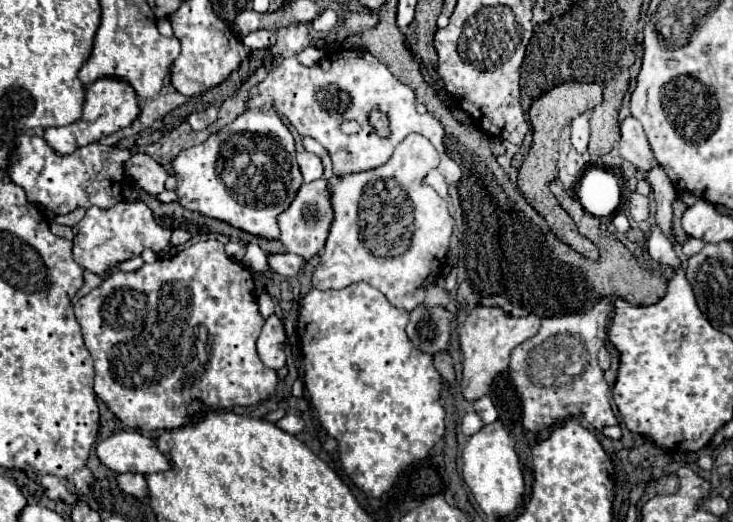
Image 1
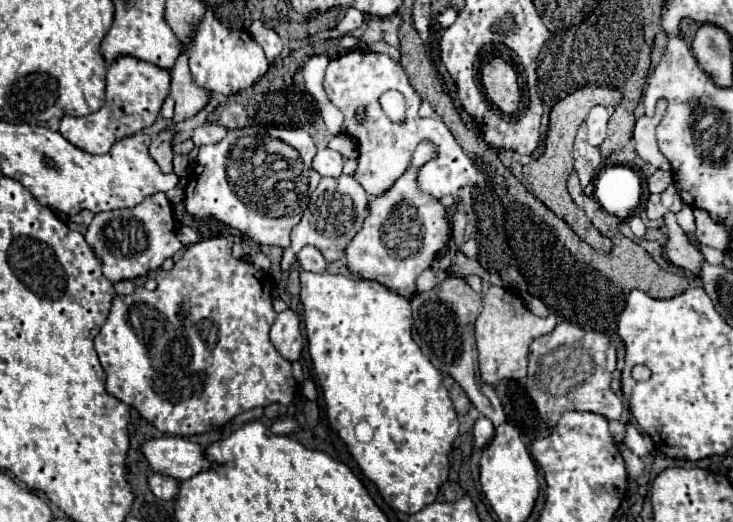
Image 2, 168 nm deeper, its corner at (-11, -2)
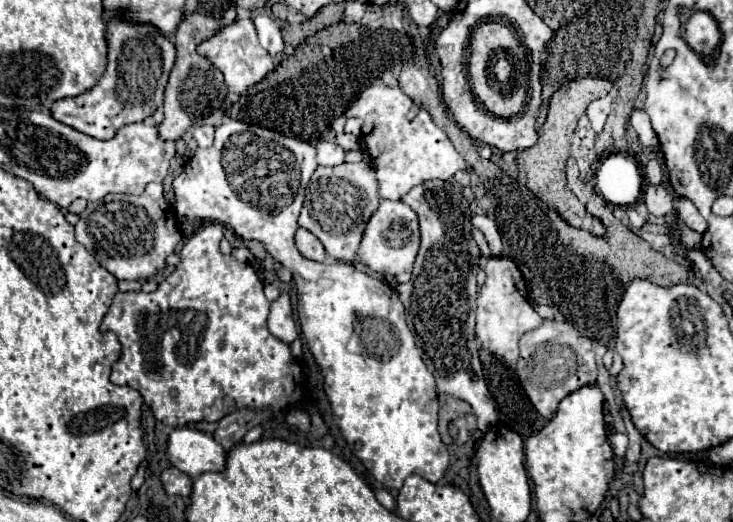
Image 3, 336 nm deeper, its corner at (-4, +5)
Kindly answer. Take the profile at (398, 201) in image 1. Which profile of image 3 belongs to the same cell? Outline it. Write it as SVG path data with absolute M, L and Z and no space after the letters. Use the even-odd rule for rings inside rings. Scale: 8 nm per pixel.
M382 199L378 211L370 217L368 227L364 231L364 239L358 249L358 261L362 265L368 265L376 273L398 275L404 271L412 271L418 245L420 245L420 231L418 231L416 213L402 201Z

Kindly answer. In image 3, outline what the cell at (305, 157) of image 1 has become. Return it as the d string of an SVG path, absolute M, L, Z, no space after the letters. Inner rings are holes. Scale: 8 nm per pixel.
M320 141L318 149L318 165L340 165L344 163L344 149L332 141Z

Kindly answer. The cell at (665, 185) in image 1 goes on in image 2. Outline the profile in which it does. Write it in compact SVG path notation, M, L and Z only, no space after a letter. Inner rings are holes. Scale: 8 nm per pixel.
M667 212L663 216L663 220L665 220L665 228L667 228L667 244L665 244L667 260L671 264L679 266L679 268L685 268L685 270L691 270L691 272L699 272L703 256L689 242L687 234L681 230L681 226L677 224L675 214Z

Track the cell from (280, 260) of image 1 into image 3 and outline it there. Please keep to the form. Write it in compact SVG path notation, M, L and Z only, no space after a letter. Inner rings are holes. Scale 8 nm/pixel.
M300 227L296 231L296 247L304 257L308 257L312 261L326 261L326 251L324 251L320 239L316 239L316 235L312 235L304 227Z

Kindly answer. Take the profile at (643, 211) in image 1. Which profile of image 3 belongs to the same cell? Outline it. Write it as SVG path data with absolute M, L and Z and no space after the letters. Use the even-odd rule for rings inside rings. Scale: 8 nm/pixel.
M648 185L644 193L644 203L652 215L666 215L672 207L672 197L666 193L662 185Z

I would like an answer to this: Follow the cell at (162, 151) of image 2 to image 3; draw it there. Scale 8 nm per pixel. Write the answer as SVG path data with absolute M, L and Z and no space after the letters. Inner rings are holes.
M234 3L228 5L228 9L224 11L224 15L220 19L204 19L198 13L182 17L178 31L176 31L178 57L176 57L176 63L174 63L174 69L170 73L166 93L164 93L164 121L158 127L162 139L180 139L194 123L212 115L216 109L220 109L224 105L224 97L226 97L224 75L220 75L220 71L216 71L216 67L212 67L210 59L200 55L196 51L196 47L204 39L210 39L212 35L216 35L216 31L220 27L226 27L228 23L234 23L234 21L236 21L236 5Z

